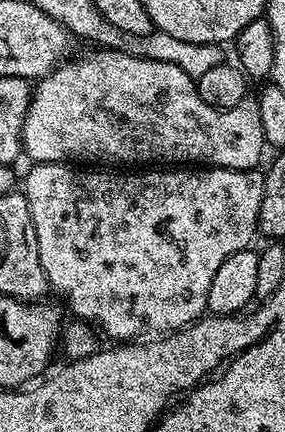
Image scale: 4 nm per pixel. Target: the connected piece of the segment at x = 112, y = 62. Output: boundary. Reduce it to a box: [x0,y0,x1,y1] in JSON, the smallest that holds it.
[22,50,268,171]

